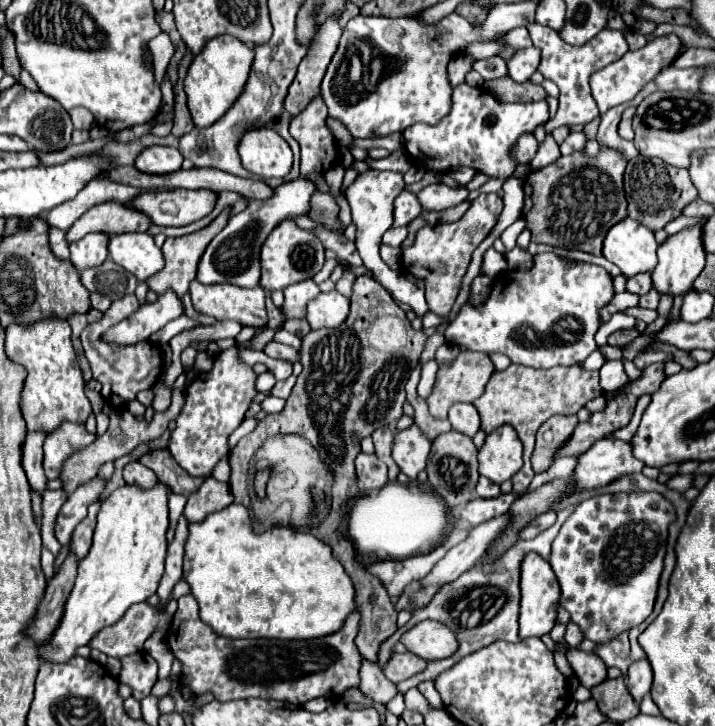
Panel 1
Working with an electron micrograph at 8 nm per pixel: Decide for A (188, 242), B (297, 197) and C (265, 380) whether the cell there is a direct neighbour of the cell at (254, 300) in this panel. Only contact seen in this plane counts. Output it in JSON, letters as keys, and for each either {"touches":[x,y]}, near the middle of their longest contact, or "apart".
{"A":{"touches":[189,284]},"B":{"touches":[225,283]},"C":"apart"}

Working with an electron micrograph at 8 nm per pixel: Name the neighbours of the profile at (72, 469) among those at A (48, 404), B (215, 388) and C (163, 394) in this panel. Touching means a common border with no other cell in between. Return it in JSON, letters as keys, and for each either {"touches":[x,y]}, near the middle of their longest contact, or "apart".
{"A":"apart","B":{"touches":[183,404]},"C":{"touches":[168,405]}}

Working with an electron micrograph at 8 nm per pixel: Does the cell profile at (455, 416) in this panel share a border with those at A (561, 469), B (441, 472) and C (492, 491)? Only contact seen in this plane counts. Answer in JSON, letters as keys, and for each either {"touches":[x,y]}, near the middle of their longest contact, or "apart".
{"A":"apart","B":{"touches":[461,432]},"C":"apart"}

